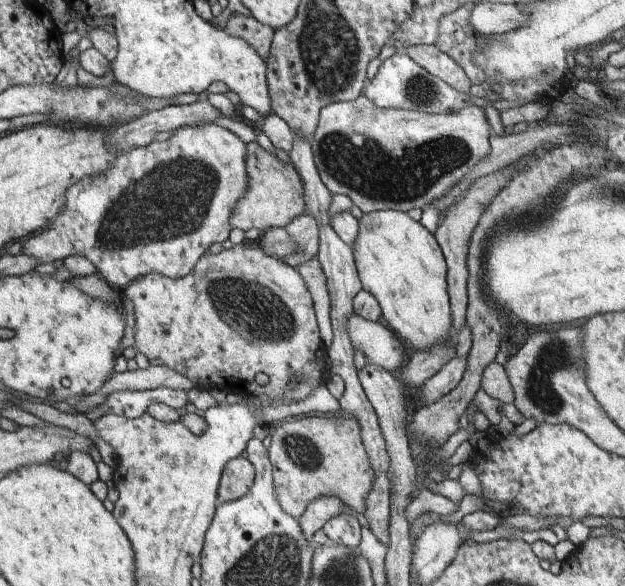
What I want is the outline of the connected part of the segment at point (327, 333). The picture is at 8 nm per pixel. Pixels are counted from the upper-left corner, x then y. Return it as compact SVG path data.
M317 258L299 264L299 271L304 282L312 294L315 302L316 316L319 318L320 335L328 349L333 344L333 332L331 318L331 297L328 293L327 278L324 269Z

